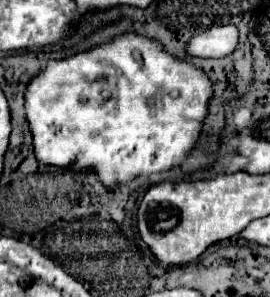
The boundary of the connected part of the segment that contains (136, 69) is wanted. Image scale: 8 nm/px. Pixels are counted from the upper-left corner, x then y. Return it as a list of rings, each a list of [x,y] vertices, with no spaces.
[[[134,32],[96,44],[90,52],[50,60],[48,66],[30,80],[24,94],[26,120],[36,160],[44,166],[72,166],[84,174],[94,172],[110,194],[116,186],[136,178],[178,168],[200,140],[212,88],[214,84],[202,68],[168,54],[158,40]]]

